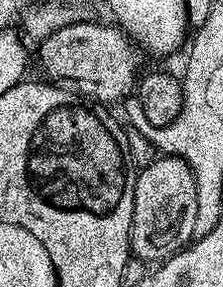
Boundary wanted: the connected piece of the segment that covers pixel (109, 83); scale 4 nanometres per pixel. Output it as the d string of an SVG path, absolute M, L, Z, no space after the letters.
M92 19L77 21L74 25L63 25L61 29L47 34L41 40L44 42L40 45L40 61L44 64L45 71L52 76L49 78L75 87L85 98L113 103L112 101L118 100L128 88L133 88L133 46L115 24L95 25L94 22Z

